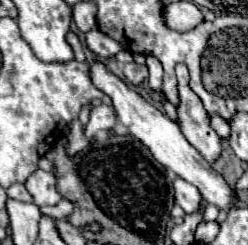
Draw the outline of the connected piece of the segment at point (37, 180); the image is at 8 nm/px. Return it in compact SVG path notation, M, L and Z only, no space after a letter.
M37 169L25 183L27 191L33 195L35 205L55 205L61 199L61 193L57 191L57 177L53 171Z

